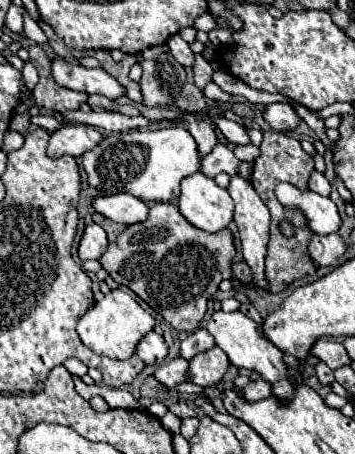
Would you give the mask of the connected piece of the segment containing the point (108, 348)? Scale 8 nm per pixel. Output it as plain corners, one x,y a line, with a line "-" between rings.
114,289
78,321
76,329
82,343
90,347
94,353
110,359
130,359
136,351
138,341
146,333
150,333
152,327
154,327
154,317
148,311
144,311
134,297
130,297
120,289

